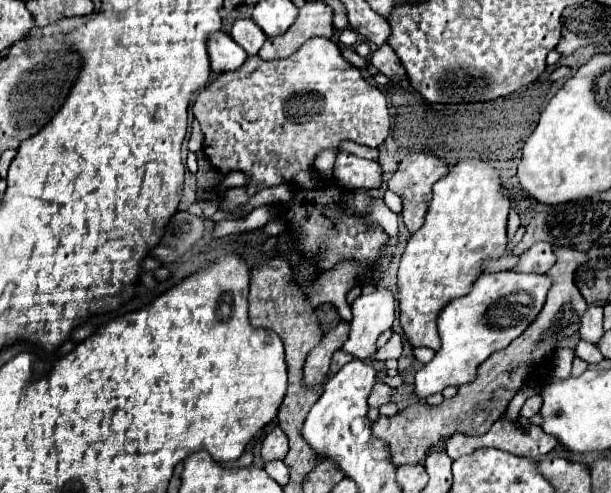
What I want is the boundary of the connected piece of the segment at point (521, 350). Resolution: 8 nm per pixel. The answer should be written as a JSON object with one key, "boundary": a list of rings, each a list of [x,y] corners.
{"boundary":[[[570,245],[555,247],[553,251],[557,263],[547,273],[553,279],[553,285],[547,293],[547,301],[541,315],[537,315],[537,319],[529,325],[529,329],[525,329],[521,337],[517,337],[509,347],[505,347],[505,351],[497,351],[497,355],[485,359],[473,383],[459,387],[453,399],[445,399],[437,407],[431,407],[427,403],[417,403],[417,405],[409,405],[405,411],[401,411],[395,417],[381,415],[379,421],[373,423],[373,433],[389,445],[393,463],[397,467],[421,463],[433,445],[437,445],[443,439],[449,439],[453,433],[485,435],[491,429],[491,425],[505,413],[513,395],[529,381],[535,367],[543,363],[557,349],[561,339],[579,331],[581,315],[587,311],[587,303],[583,295],[577,291],[573,275],[579,265],[587,263],[589,257],[586,252],[578,251]]]}

